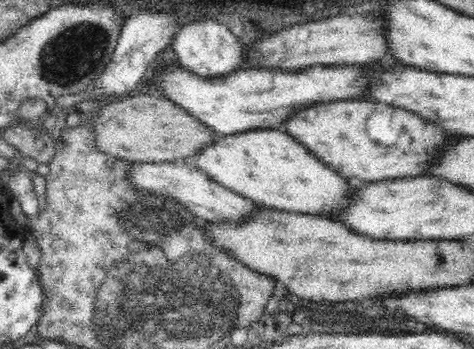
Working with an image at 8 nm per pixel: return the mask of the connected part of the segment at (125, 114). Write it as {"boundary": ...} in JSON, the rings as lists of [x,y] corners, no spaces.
{"boundary":[[[131,93],[129,96],[120,97],[118,102],[109,102],[94,113],[92,120],[95,122],[94,132],[98,149],[112,156],[134,162],[166,162],[176,163],[177,161],[188,161],[202,152],[206,146],[210,146],[220,135],[204,125],[200,119],[192,113],[176,105],[174,101],[166,97],[158,97],[149,94]]]}

